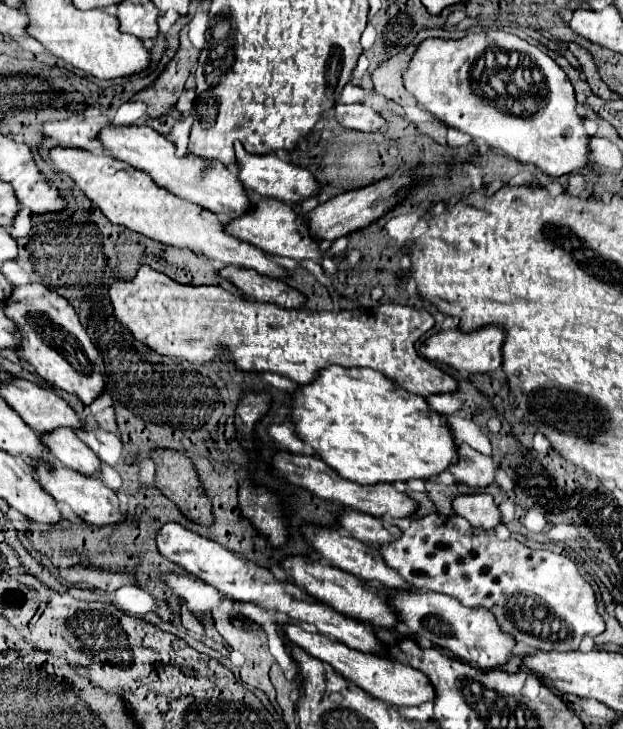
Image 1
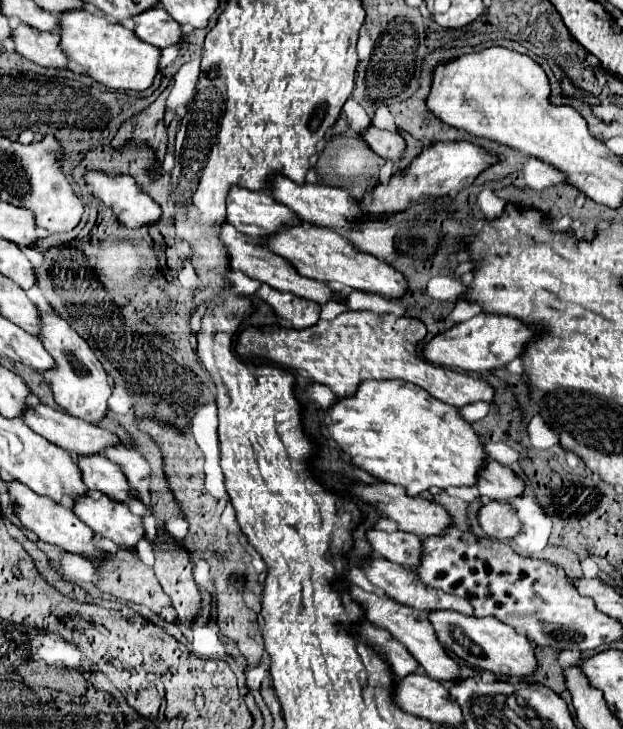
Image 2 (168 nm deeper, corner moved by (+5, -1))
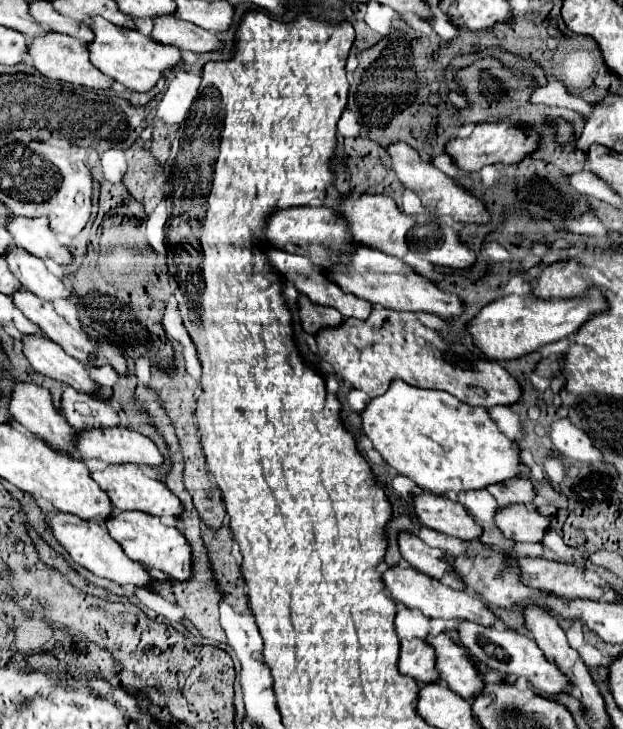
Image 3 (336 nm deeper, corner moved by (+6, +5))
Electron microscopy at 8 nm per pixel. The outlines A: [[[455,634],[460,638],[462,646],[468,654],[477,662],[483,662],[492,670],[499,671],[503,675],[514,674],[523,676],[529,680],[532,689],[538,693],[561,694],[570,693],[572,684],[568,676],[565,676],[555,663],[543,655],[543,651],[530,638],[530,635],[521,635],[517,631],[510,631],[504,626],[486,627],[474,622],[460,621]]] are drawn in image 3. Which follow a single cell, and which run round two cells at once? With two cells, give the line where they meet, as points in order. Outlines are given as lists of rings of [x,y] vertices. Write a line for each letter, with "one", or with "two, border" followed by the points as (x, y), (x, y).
A: one

